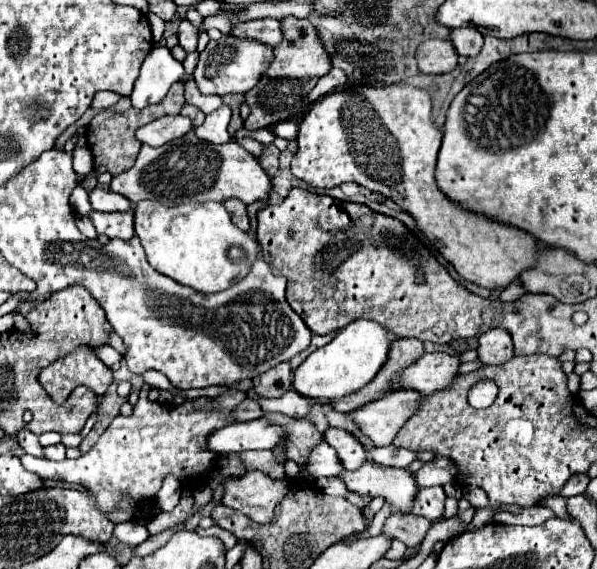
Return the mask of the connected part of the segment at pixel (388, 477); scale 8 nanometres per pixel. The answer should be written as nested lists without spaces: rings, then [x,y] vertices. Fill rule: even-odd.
[[[364,463],[364,467],[360,467],[360,471],[344,471],[342,475],[346,487],[354,493],[360,495],[382,495],[392,507],[398,509],[398,513],[410,513],[408,507],[412,505],[418,489],[414,483],[414,475],[408,473],[406,469],[394,469],[394,467],[384,467],[384,465],[372,465],[372,463]]]

